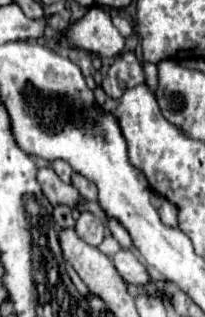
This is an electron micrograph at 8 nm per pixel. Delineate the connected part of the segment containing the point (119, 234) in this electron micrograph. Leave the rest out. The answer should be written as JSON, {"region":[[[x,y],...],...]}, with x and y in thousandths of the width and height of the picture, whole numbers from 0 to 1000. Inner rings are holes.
{"region":[[[537,691],[537,703],[527,703],[527,716],[546,722],[546,741],[556,741],[556,754],[595,773],[595,779],[644,779],[644,760],[634,760],[634,741],[615,735],[615,722],[576,703],[576,697],[556,697],[556,691]]]}

